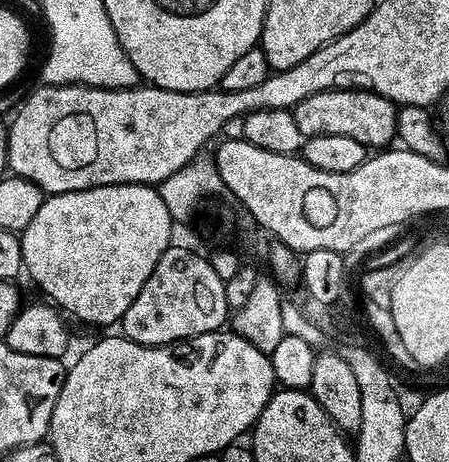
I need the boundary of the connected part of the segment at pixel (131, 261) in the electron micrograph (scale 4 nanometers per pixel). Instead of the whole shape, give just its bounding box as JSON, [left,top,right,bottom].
[21,184,173,326]

